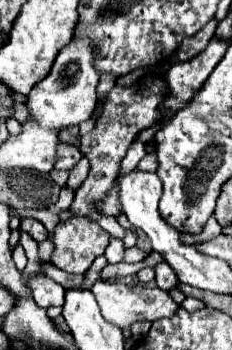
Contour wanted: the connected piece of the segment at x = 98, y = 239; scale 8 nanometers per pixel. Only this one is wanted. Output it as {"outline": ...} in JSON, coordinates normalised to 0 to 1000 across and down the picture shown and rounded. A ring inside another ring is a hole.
{"outline":[[[375,617],[297,623],[280,634],[254,634],[228,657],[237,714],[228,714],[228,731],[220,731],[220,754],[297,777],[297,783],[366,783],[384,771],[384,760],[401,754],[401,743],[453,720],[470,686],[478,686],[470,663],[453,663],[401,629],[375,629]]]}

